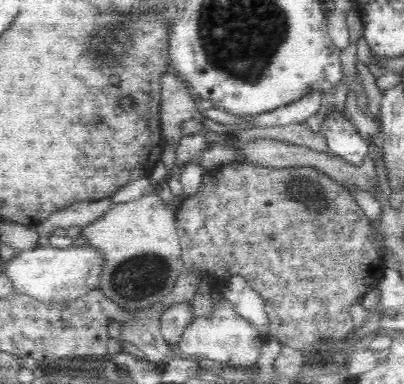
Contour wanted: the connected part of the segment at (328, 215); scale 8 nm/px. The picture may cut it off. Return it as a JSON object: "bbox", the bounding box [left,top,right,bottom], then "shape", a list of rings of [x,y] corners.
{"bbox":[176,162,386,352],"shape":[[[249,162],[218,166],[217,168],[206,171],[201,185],[196,193],[191,197],[184,198],[178,210],[176,211],[177,235],[180,237],[181,257],[185,261],[185,271],[197,273],[205,277],[209,283],[209,289],[217,291],[218,286],[224,287],[229,283],[233,275],[241,275],[253,285],[253,289],[259,293],[264,301],[264,310],[270,319],[269,335],[276,338],[281,344],[299,351],[309,352],[317,346],[320,340],[324,340],[331,345],[340,346],[344,340],[354,332],[355,323],[349,308],[354,303],[361,303],[365,293],[373,287],[379,285],[380,279],[383,279],[383,272],[386,270],[385,258],[376,247],[376,236],[363,210],[359,207],[353,193],[349,189],[331,179],[328,175],[313,169],[312,167],[281,167],[273,169],[272,167],[263,167]]]}

